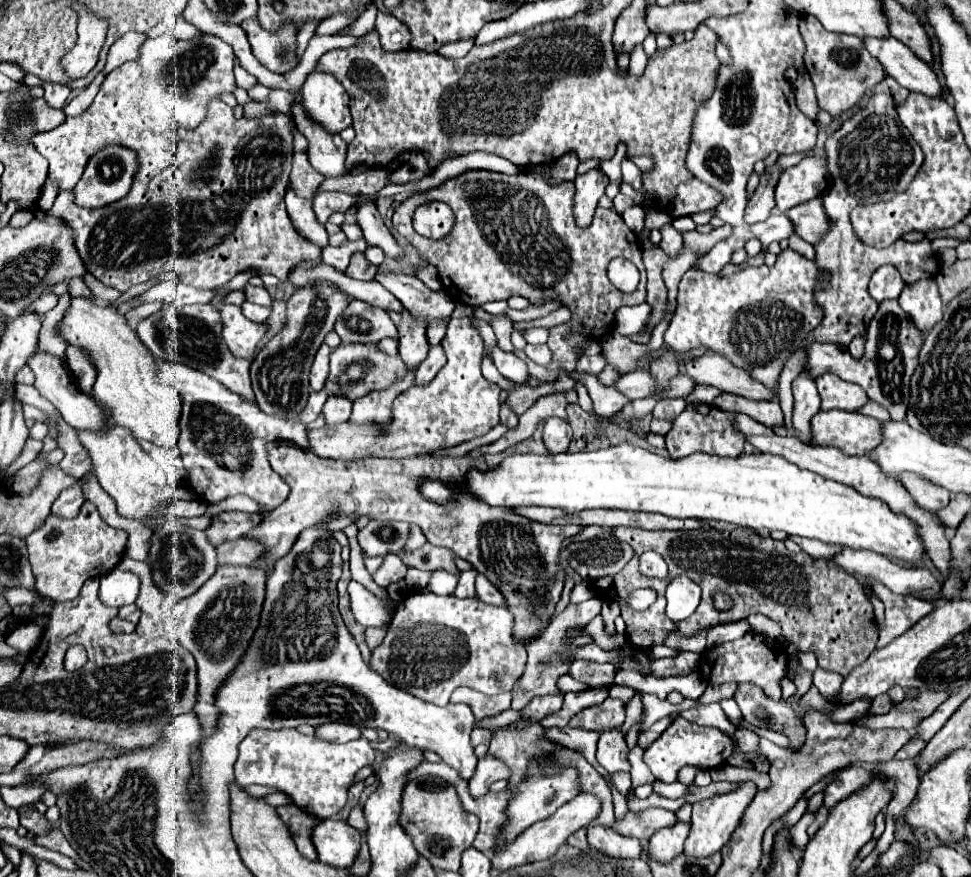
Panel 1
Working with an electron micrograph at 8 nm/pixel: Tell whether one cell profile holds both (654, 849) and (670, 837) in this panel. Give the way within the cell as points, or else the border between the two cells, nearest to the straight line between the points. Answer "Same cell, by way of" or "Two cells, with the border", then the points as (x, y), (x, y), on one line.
Same cell, by way of (662, 842)

